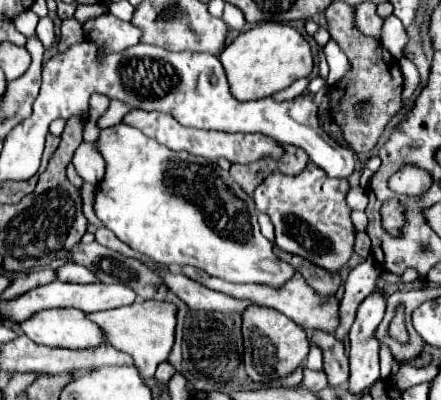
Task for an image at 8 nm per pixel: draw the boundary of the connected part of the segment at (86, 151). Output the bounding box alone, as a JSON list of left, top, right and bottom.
[73,144,105,184]

